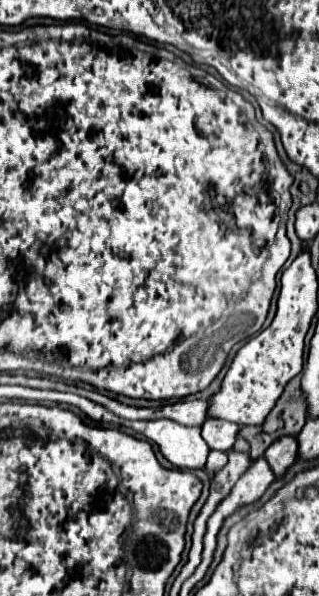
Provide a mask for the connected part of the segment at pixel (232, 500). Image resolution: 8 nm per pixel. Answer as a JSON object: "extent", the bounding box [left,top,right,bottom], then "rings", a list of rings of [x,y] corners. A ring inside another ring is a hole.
{"extent":[202,456,274,562],"rings":[[[264,456],[256,458],[250,462],[248,470],[238,478],[238,482],[234,484],[234,488],[230,490],[230,494],[218,504],[216,512],[208,518],[206,524],[206,534],[204,534],[204,550],[202,556],[210,556],[212,562],[212,554],[214,554],[214,544],[216,544],[216,534],[224,522],[226,516],[230,516],[240,504],[244,502],[256,502],[264,490],[268,488],[268,484],[274,480],[274,472],[270,468],[270,464],[266,462]]]}

